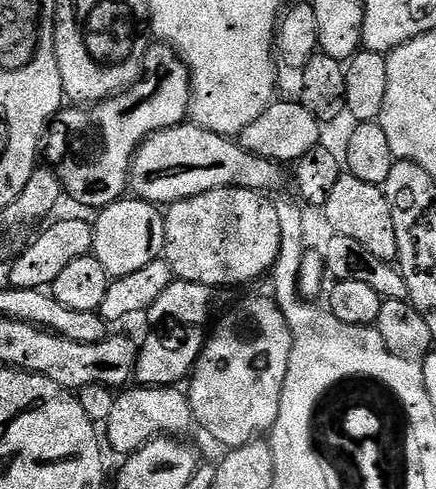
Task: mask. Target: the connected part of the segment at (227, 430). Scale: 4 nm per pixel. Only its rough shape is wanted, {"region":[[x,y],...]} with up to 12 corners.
{"region":[[269,296],[209,330],[188,378],[227,450],[269,434],[292,335]]}

